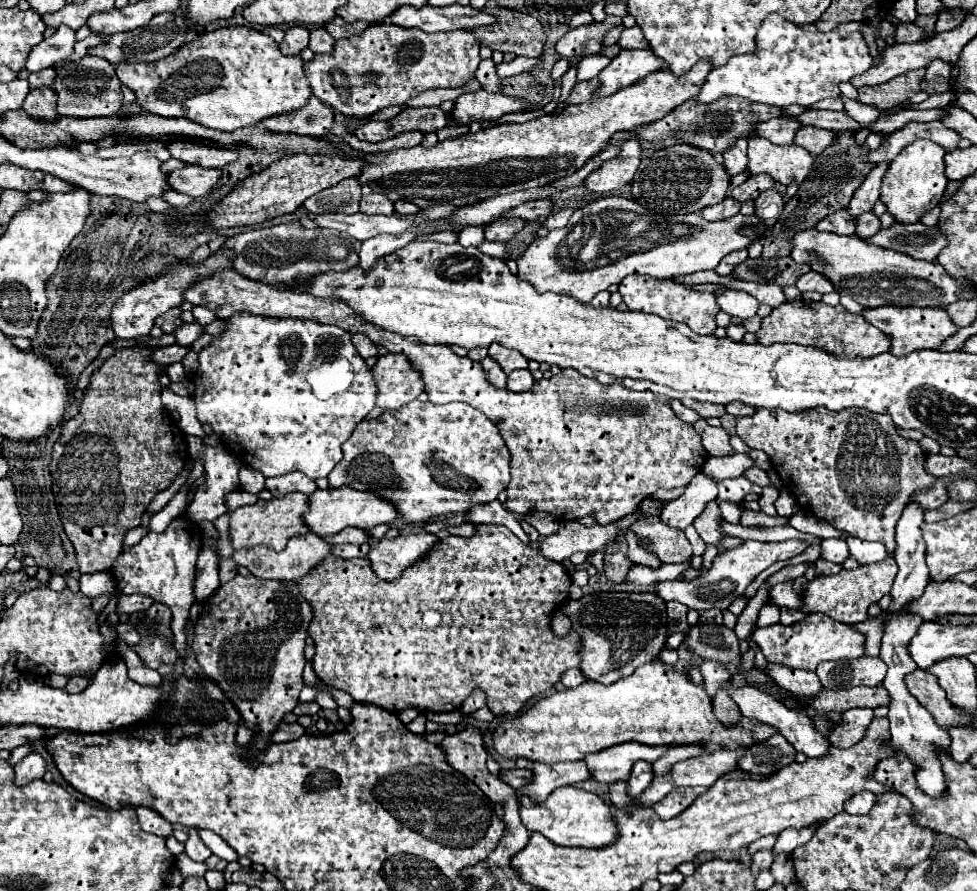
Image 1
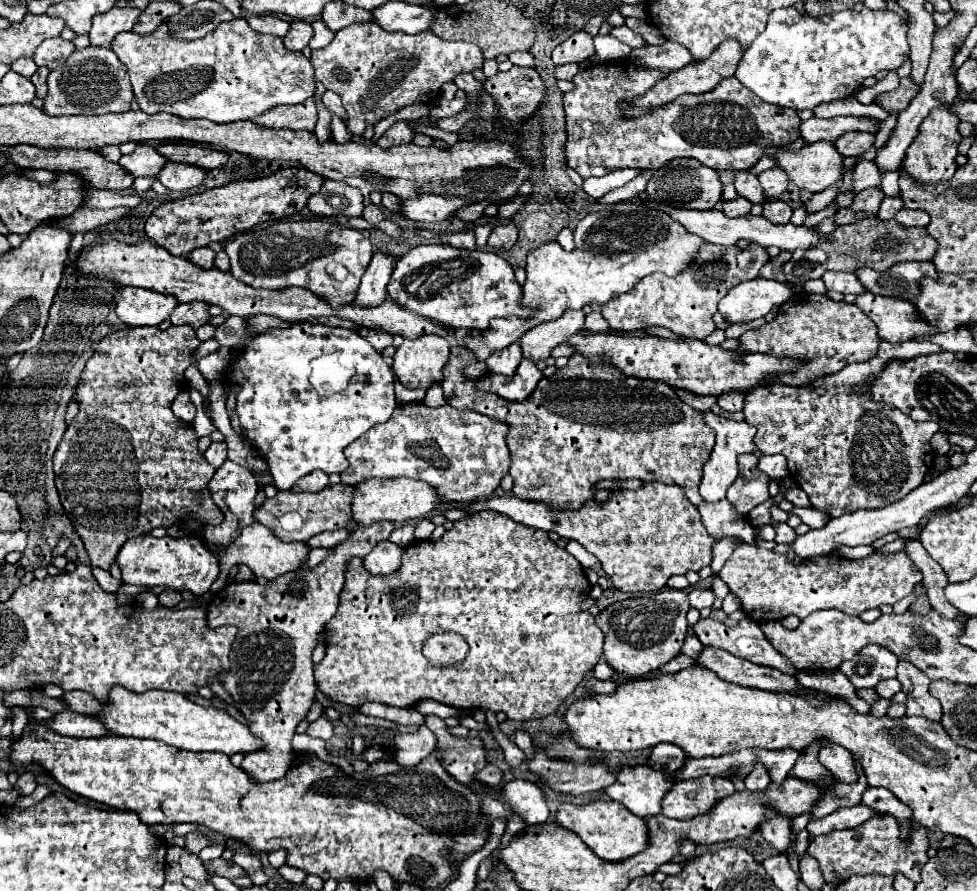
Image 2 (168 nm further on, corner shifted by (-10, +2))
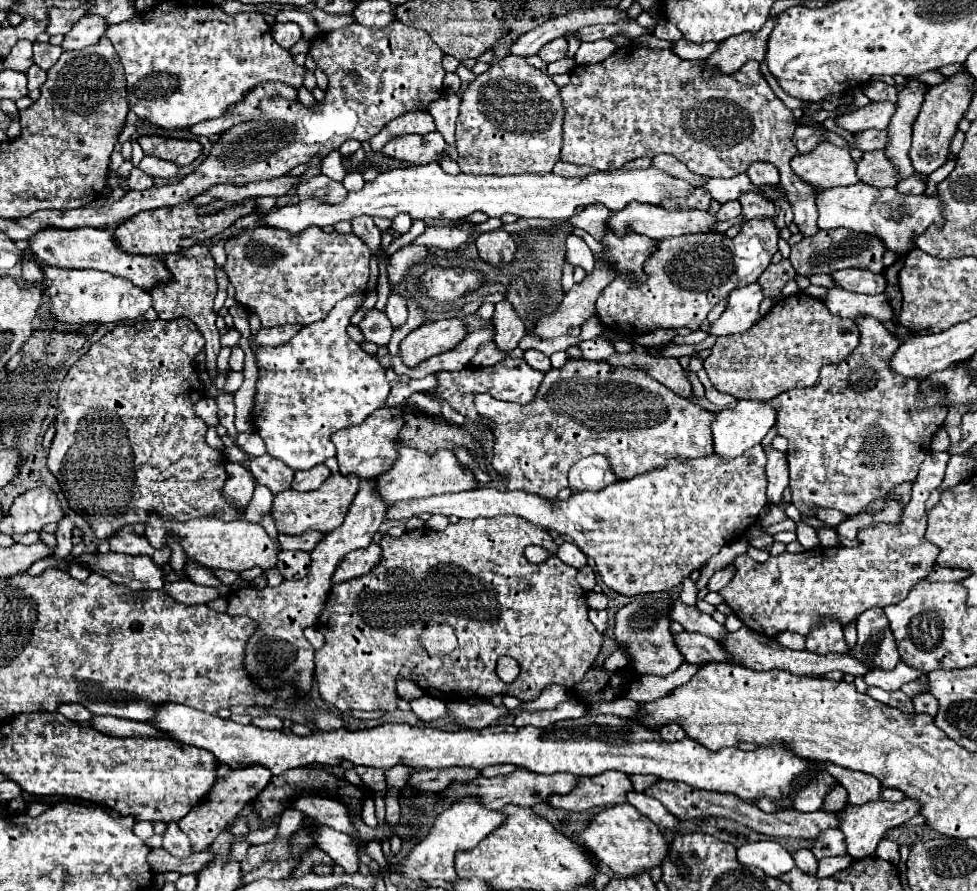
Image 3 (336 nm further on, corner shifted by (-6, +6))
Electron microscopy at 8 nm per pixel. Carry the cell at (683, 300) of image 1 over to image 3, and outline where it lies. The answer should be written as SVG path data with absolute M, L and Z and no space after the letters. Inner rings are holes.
M773 219L745 221L739 235L729 239L719 233L697 233L663 239L659 249L645 263L649 279L639 287L629 287L625 277L617 277L607 285L595 307L601 323L623 337L637 337L655 329L687 327L697 331L707 313L737 287L745 287L759 279L777 251L779 229Z

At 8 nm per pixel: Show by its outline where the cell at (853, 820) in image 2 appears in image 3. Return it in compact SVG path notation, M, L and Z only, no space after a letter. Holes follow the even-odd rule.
M903 799L901 803L889 803L889 801L871 801L869 805L847 805L841 811L841 825L839 829L843 831L845 839L847 839L847 847L849 847L849 855L853 859L863 859L863 857L871 857L875 853L877 843L881 841L883 833L887 829L893 829L905 821L909 821L911 817L917 815L919 803L913 799Z

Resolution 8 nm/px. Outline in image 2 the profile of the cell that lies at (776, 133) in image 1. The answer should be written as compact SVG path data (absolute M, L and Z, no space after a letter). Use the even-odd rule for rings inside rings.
M833 117L833 119L809 119L801 123L801 137L807 143L815 141L837 141L841 135L849 131L865 131L877 133L877 119L869 117Z

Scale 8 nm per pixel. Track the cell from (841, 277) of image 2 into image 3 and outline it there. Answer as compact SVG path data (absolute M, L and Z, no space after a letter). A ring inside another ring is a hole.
M839 269L831 273L833 281L847 291L863 293L863 295L875 295L885 291L885 279L883 275L869 273L865 269Z

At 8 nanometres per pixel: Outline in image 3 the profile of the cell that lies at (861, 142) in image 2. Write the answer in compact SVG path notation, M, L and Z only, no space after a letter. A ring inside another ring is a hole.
M867 129L855 135L855 145L857 149L871 151L871 149L885 149L887 143L887 133L885 131L875 131L875 129Z

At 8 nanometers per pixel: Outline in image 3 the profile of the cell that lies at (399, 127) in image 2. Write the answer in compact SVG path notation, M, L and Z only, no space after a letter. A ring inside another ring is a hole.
M401 135L401 137L393 137L383 147L383 153L387 157L395 157L395 159L407 161L411 165L427 165L437 159L437 153L443 147L445 147L445 143L441 145L441 139L439 139L439 147L423 147L421 135Z

